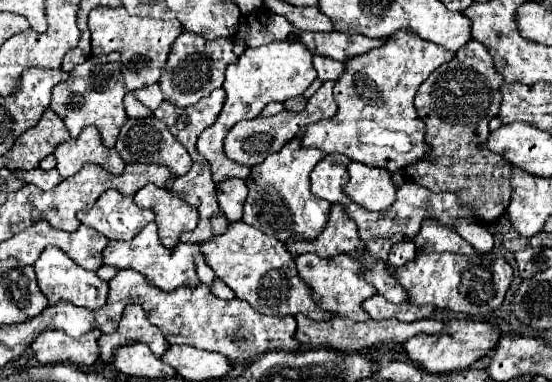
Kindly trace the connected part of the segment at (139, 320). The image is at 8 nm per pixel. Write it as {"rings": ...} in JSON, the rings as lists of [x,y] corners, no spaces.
{"rings":[[[131,305],[131,307],[125,307],[117,331],[111,335],[99,337],[99,351],[101,351],[99,357],[103,363],[113,363],[115,349],[119,349],[121,345],[137,343],[137,341],[149,345],[155,357],[161,357],[163,351],[167,351],[169,347],[165,335],[159,333],[159,327],[147,323],[147,313],[143,311],[143,307]]]}

